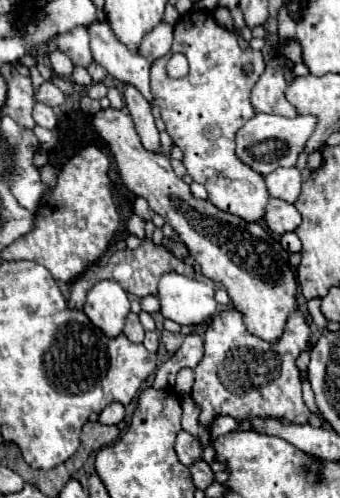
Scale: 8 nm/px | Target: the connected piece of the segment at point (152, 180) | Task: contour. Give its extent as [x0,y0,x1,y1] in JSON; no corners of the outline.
[91,107,299,343]

